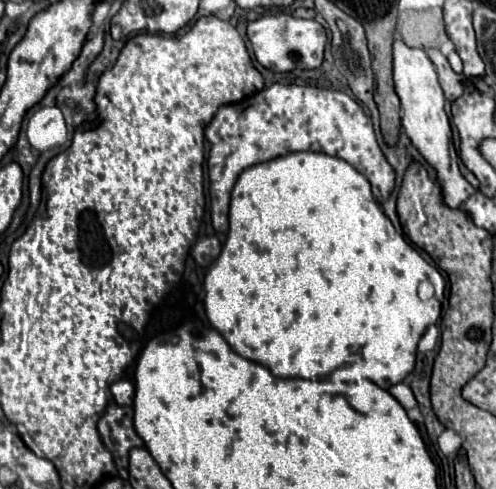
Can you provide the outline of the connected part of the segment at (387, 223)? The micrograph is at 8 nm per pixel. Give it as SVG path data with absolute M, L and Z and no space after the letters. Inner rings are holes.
M291 152L269 162L255 164L241 172L231 192L229 206L229 234L225 246L209 268L205 276L205 312L211 326L229 342L229 346L243 358L257 362L273 372L279 378L309 378L309 380L329 380L329 382L359 382L361 378L375 382L381 388L391 388L401 382L415 366L415 352L421 334L427 326L435 324L441 316L441 300L445 290L445 280L437 268L427 264L413 248L405 242L401 234L393 228L391 220L385 216L377 200L373 198L369 180L359 174L351 164L341 158L323 154L323 152ZM427 278L435 286L435 296L427 302L421 302L417 296L419 282Z

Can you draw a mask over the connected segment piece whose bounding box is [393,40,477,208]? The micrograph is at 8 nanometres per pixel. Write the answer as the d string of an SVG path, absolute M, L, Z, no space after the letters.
M395 40L393 44L393 82L395 82L395 92L401 100L401 110L403 110L401 124L405 128L405 134L411 138L411 142L421 152L421 156L437 170L443 196L445 196L445 204L451 208L459 208L477 190L459 172L459 166L457 166L459 156L451 140L449 118L443 110L445 96L437 80L435 66L429 60L427 52L421 48L411 48L403 40Z

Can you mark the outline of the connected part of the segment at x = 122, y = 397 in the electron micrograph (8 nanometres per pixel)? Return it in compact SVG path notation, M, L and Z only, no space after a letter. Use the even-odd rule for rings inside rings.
M119 380L111 386L113 400L119 406L129 406L133 402L133 392L135 392L135 386L133 386L133 382L127 382L127 380Z

